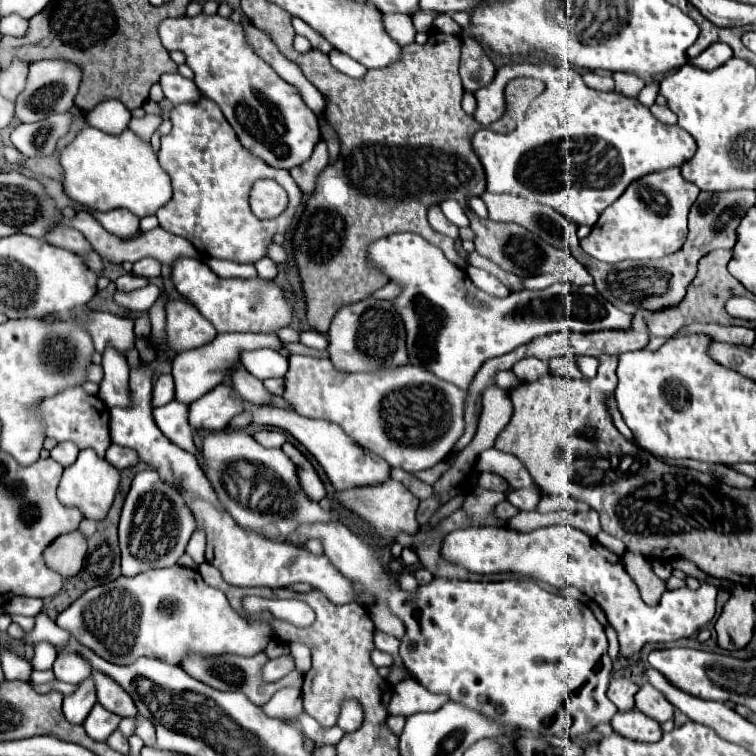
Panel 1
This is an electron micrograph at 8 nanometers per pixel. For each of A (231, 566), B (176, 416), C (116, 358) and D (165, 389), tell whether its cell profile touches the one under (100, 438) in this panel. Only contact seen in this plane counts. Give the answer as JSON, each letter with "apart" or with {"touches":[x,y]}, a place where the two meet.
{"A":{"touches":[108,427]},"B":"apart","C":{"touches":[102,401]},"D":"apart"}

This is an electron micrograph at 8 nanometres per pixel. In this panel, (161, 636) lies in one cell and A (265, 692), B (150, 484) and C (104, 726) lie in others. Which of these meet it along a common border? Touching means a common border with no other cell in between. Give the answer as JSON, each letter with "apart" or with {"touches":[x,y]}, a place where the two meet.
{"A":{"touches":[219,654]},"B":{"touches":[148,569]},"C":"apart"}

